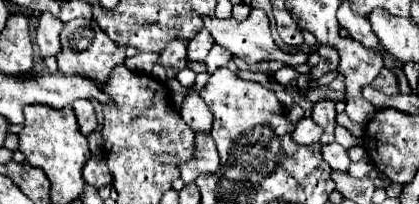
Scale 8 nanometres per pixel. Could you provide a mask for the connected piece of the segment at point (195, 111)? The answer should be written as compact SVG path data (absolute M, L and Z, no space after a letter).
M189 89L185 103L181 105L181 117L183 121L195 131L195 133L209 133L211 131L211 111L207 109L207 105L203 103L203 99L199 97L199 93L195 93L193 89Z

